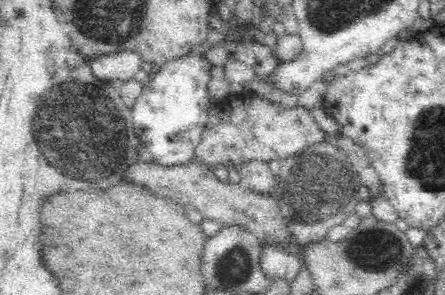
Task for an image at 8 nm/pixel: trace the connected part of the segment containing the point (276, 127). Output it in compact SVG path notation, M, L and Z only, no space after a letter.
M246 90L240 92L234 92L221 99L212 108L209 108L209 118L202 134L201 145L194 151L196 158L204 158L206 162L210 162L210 165L214 166L215 163L226 163L231 161L234 167L241 161L246 160L262 160L270 161L271 159L280 159L290 157L306 149L313 144L326 142L326 132L324 128L320 127L310 110L300 106L292 105L292 107L284 107L282 103L276 103L276 101L270 101L270 99L264 99L262 95L258 95L256 91L249 93Z

